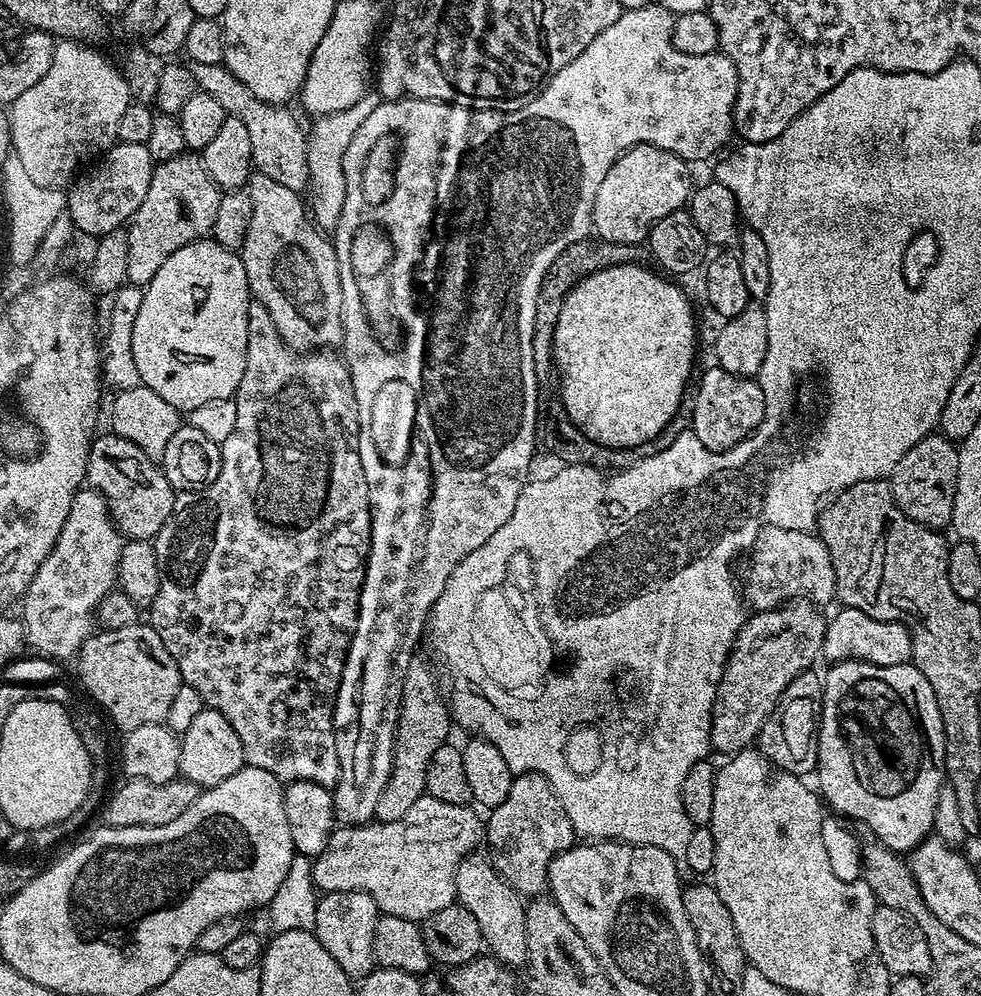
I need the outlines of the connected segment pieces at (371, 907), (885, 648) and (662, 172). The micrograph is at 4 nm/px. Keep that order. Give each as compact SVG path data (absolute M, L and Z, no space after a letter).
M326 892L316 901L315 933L318 942L326 946L330 958L342 966L349 978L363 978L372 972L374 958L374 926L381 910L365 892Z
M841 607L839 611L824 625L822 656L825 661L840 664L843 660L861 660L874 666L898 666L911 661L912 639L905 624L870 618L870 614L862 614L862 610L853 608Z
M639 144L622 153L614 166L610 166L610 174L602 178L602 186L598 186L598 194L594 198L592 226L595 235L612 243L643 245L647 241L648 232L658 221L666 218L666 214L681 211L687 205L694 191L692 172L688 168L691 168L689 161L653 144Z

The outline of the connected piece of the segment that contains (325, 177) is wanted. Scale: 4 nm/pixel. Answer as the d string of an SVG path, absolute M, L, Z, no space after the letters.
M365 94L361 100L354 102L341 112L329 112L321 115L320 120L313 126L312 132L307 133L306 162L308 163L308 183L312 192L312 204L310 200L310 215L317 228L325 234L335 233L341 220L345 219L344 203L348 197L346 174L342 170L342 154L346 154L346 146L350 146L350 138L358 130L362 122L382 103L381 97L376 94Z

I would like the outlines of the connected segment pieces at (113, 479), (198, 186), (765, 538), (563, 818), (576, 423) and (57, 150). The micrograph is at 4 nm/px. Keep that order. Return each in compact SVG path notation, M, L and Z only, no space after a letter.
M108 430L106 434L97 435L92 441L92 448L88 451L88 465L86 466L87 487L99 492L106 502L108 512L112 516L112 523L119 530L121 537L128 540L147 540L151 541L166 526L170 514L174 510L174 502L177 493L170 486L166 478L163 467L157 461L152 460L134 442L116 435L115 432Z
M181 154L157 163L152 170L150 190L146 190L142 206L138 206L126 228L129 238L127 283L148 285L174 250L182 250L182 246L190 242L211 237L221 195L222 189L213 182L210 174L206 174L206 166L199 155Z
M767 527L761 531L756 543L752 545L750 555L752 557L748 560L748 573L745 574L744 580L742 576L742 596L755 611L765 612L771 608L779 608L781 604L797 598L810 598L811 603L817 606L833 603L836 595L834 562L830 562L830 550L822 543L819 535Z
M533 772L517 775L510 786L510 794L506 794L506 802L502 806L491 809L486 816L486 849L494 867L500 872L515 892L521 897L535 898L548 887L548 863L560 853L573 847L577 839L576 832L572 829L572 823L568 812L562 806L562 802L556 797L552 789L548 787L546 778L542 778Z
M643 263L641 264L626 264L626 265L610 265L610 267L606 269L600 269L596 273L590 274L588 277L582 278L577 282L575 286L570 290L568 294L565 295L565 302L562 305L562 314L559 315L557 329L554 330L554 339L553 339L553 350L552 350L552 358L554 361L555 371L558 373L558 382L560 378L560 398L558 398L559 403L564 406L565 412L568 415L569 421L572 422L573 426L577 428L577 430L581 431L582 434L586 436L588 439L592 439L596 443L601 443L604 447L634 447L638 446L640 443L645 443L647 440L658 436L663 428L666 426L668 422L671 421L675 412L678 410L681 403L686 400L686 394L684 394L684 387L688 384L688 379L692 376L692 363L696 360L696 320L692 317L692 304L688 301L688 296L683 292L682 289L679 288L676 283L671 279L665 278L659 271L651 272L650 267L645 266Z
M60 40L53 47L50 70L30 90L18 94L9 107L13 153L26 174L44 189L65 189L77 177L82 162L93 161L117 143L119 119L126 106L133 103L124 73L96 48L84 42Z

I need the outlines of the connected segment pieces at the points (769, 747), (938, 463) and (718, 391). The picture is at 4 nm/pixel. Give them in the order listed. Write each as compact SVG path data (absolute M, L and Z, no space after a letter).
M816 670L798 674L781 694L776 708L760 727L758 747L769 764L793 776L807 777L816 767L816 733L818 731L818 705L822 700L822 676Z
M933 434L922 438L898 462L892 471L890 483L894 502L914 522L927 528L944 530L952 523L954 514L954 494L958 482L959 447L943 434Z
M711 366L700 376L693 404L691 431L709 452L725 452L755 432L764 420L764 395L759 383L747 376L735 376L719 366Z

